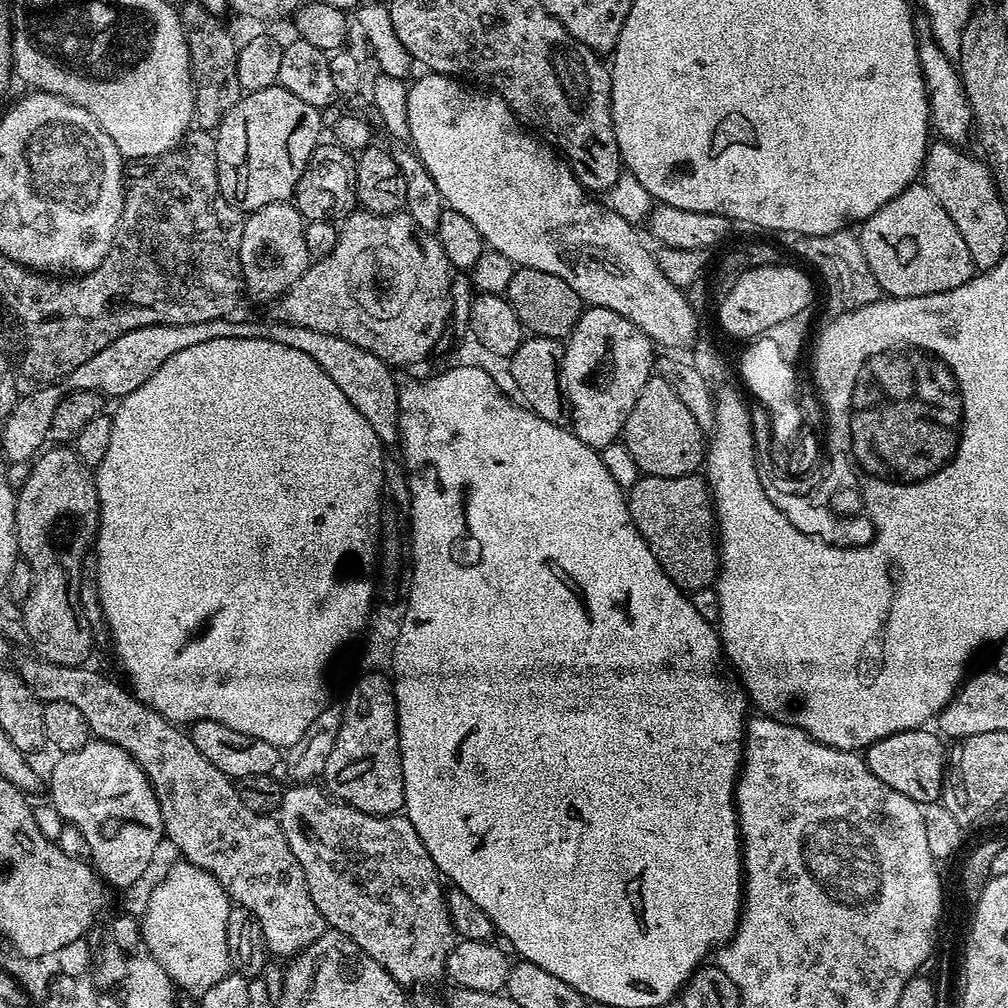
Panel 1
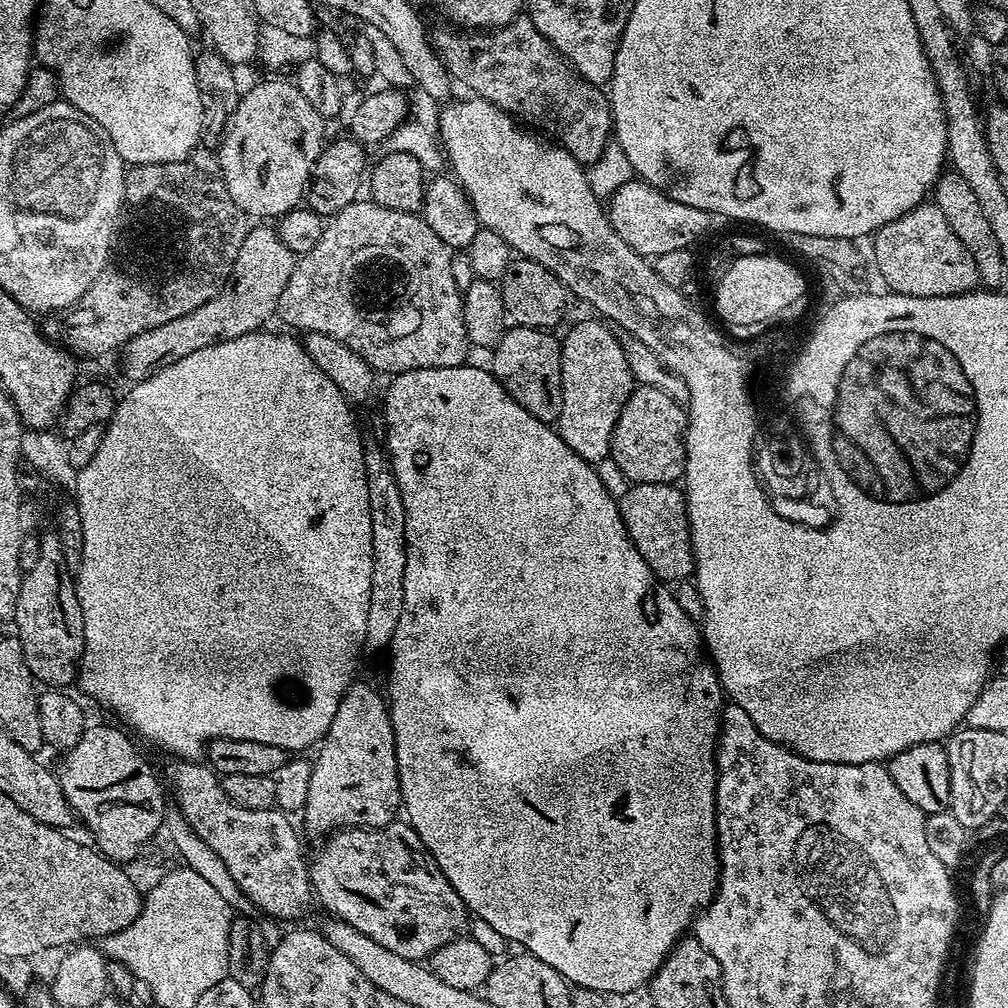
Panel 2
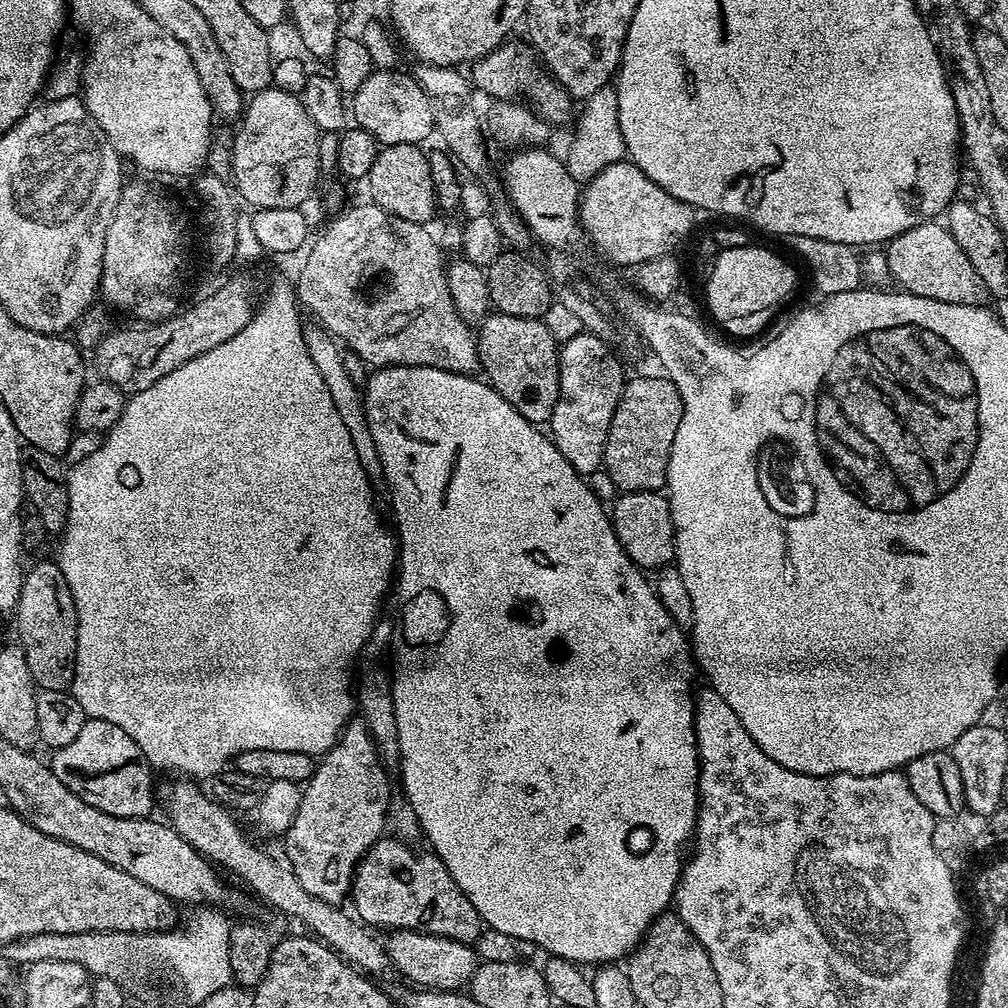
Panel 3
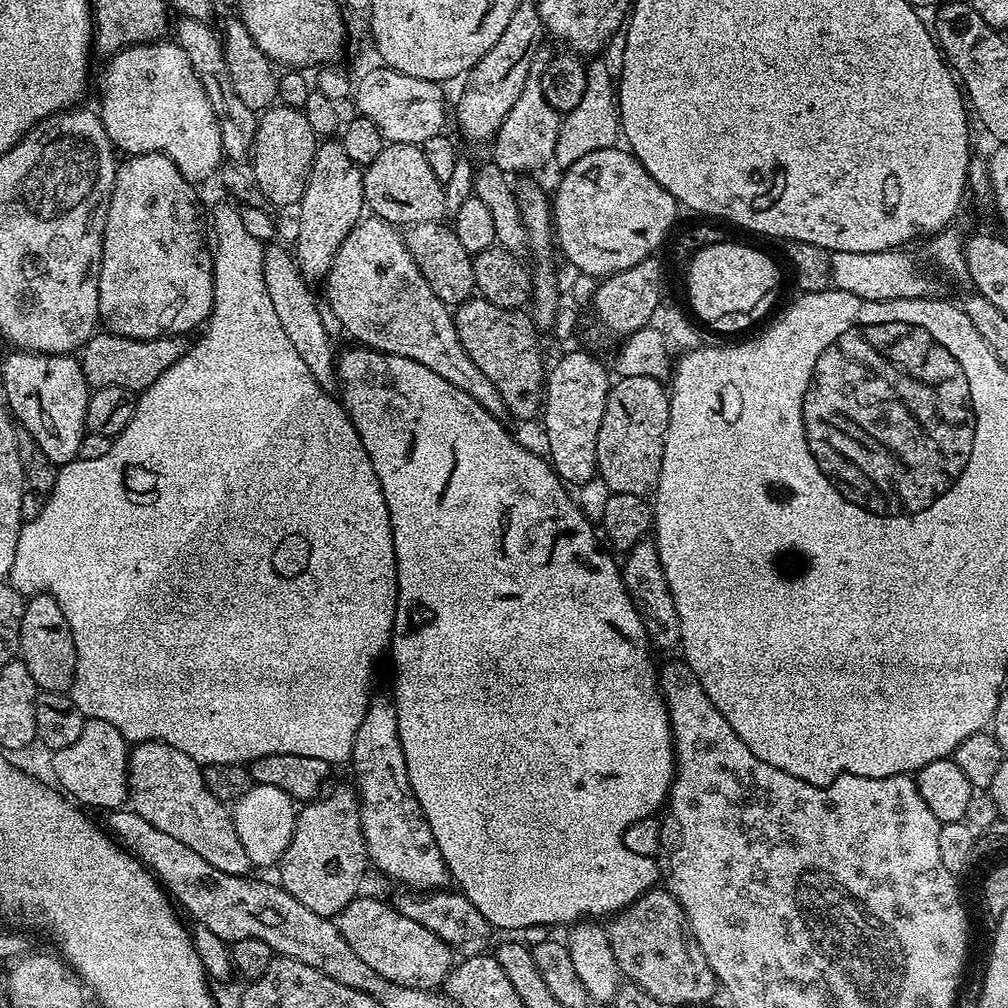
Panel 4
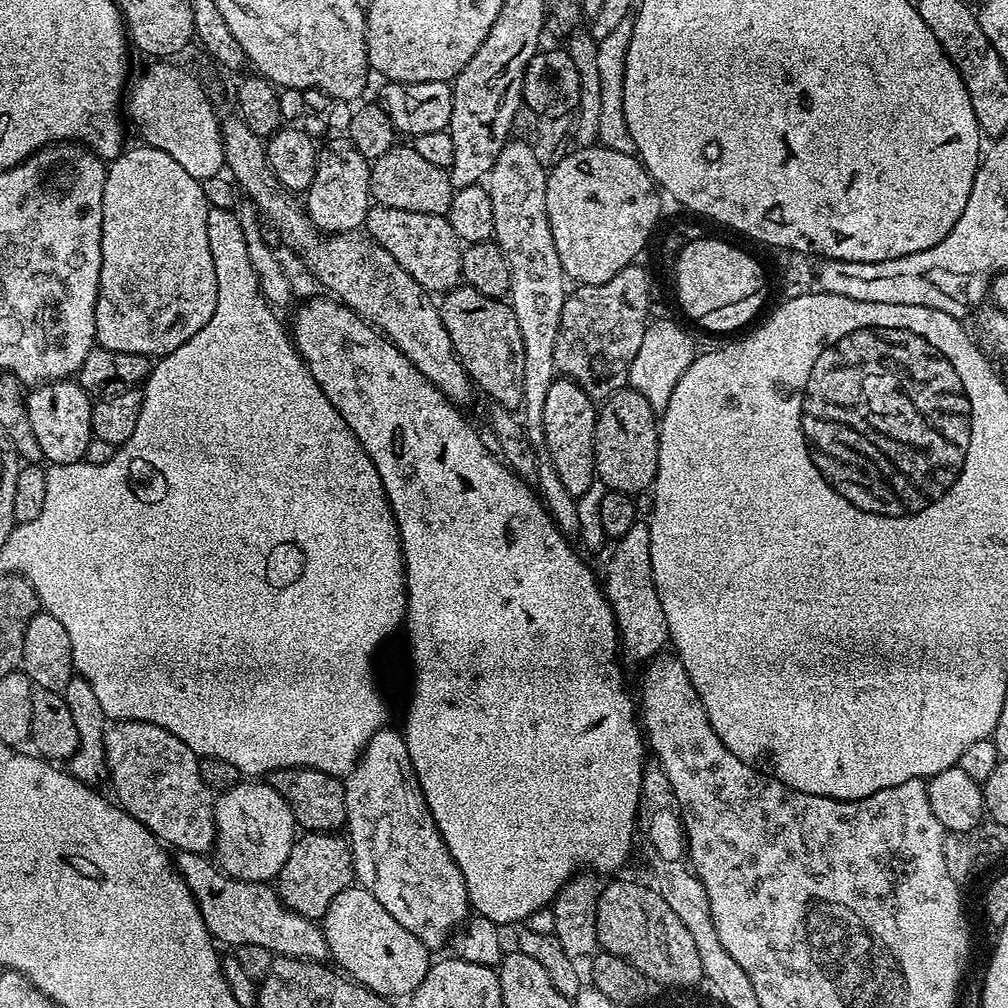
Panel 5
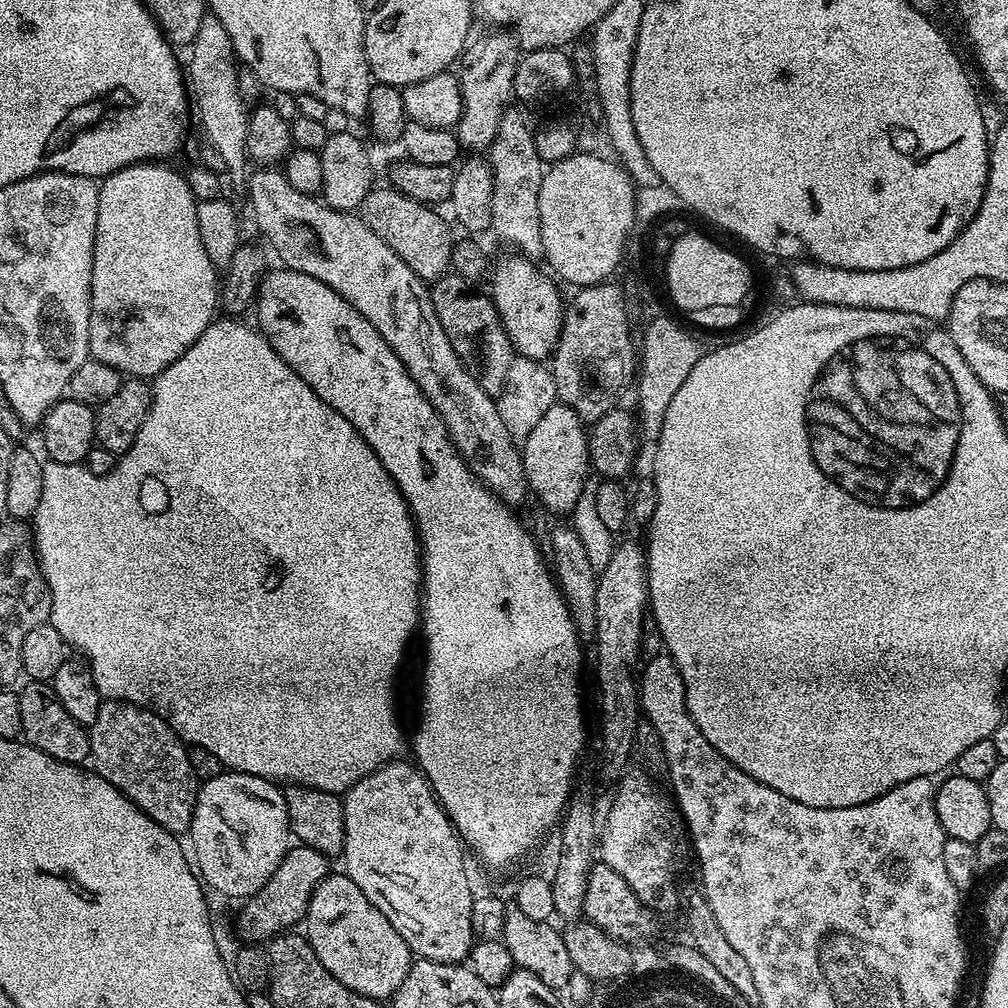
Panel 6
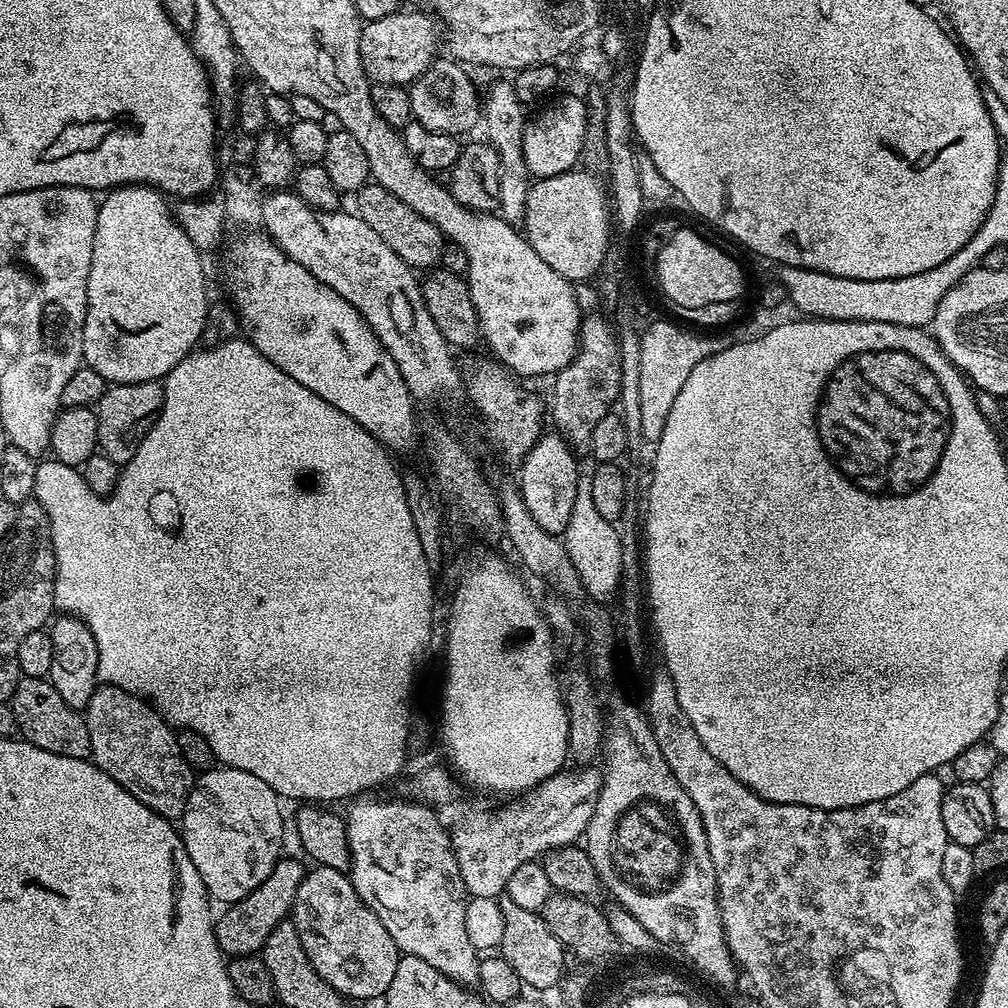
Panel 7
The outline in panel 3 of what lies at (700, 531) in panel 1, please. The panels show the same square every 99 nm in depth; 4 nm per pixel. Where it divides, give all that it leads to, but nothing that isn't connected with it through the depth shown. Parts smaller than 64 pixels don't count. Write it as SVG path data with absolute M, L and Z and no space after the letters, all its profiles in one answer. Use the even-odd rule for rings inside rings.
M620 492L611 501L612 529L626 554L641 570L659 570L676 559L676 535L668 497L659 492Z

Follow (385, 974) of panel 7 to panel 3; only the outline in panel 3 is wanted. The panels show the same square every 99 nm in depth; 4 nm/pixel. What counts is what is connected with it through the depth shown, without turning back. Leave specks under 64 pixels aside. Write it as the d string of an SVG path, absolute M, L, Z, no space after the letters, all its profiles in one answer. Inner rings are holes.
M405 928L393 931L386 943L386 955L393 969L401 972L409 985L431 988L437 992L455 992L471 981L478 967L478 957L469 945L431 936L429 932L411 932Z

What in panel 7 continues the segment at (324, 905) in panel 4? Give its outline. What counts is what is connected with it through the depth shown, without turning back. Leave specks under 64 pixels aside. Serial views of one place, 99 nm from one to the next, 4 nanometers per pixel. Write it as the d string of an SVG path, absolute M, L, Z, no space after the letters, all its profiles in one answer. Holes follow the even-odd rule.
M280 858L273 867L273 872L260 886L235 904L225 907L221 916L219 913L215 917L216 941L225 957L250 956L263 949L266 938L270 938L270 930L274 930L274 926L281 924L291 913L305 871L305 865L300 865L298 861Z

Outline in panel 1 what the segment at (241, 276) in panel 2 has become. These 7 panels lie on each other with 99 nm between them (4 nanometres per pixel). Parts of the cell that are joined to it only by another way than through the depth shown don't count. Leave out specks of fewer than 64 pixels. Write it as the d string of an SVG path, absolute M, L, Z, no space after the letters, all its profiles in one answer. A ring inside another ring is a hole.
M270 202L244 218L240 243L240 271L243 283L256 292L260 300L272 300L284 296L292 284L298 282L310 265L307 248L306 221L295 203Z

